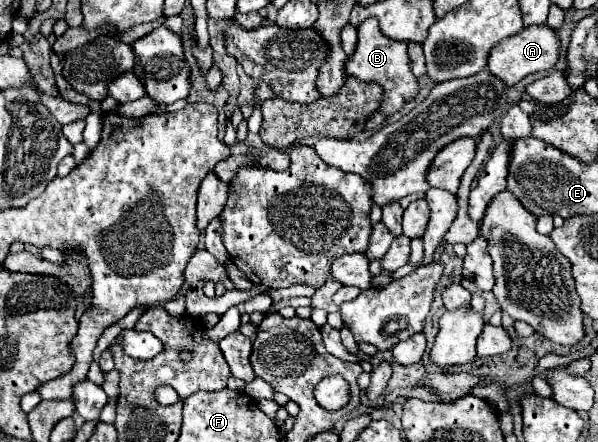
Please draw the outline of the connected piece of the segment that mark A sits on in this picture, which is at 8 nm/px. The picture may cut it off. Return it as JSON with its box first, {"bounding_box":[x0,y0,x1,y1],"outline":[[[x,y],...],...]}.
{"bounding_box":[488,24,560,86],"outline":[[[546,24],[540,26],[528,26],[520,34],[502,40],[496,44],[488,56],[488,70],[502,78],[508,86],[514,86],[520,82],[524,76],[534,74],[534,72],[544,72],[554,68],[554,64],[560,58],[560,38],[554,28],[546,28]]]}

